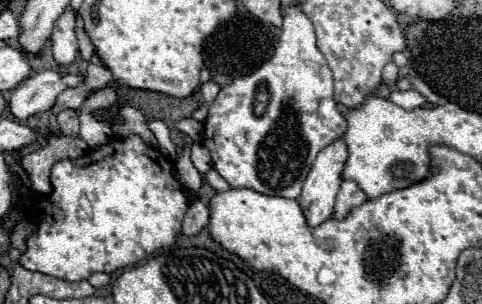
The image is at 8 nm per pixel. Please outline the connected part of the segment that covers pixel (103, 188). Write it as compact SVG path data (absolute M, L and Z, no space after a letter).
M113 137L109 143L91 149L85 159L59 161L51 170L52 191L49 203L41 203L39 231L27 239L21 265L67 281L89 279L97 271L115 273L117 269L139 263L161 247L169 247L181 233L183 215L191 203L189 191L175 177L173 161L143 143L141 137Z

